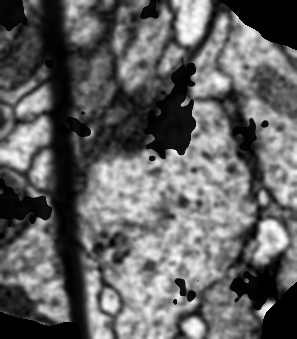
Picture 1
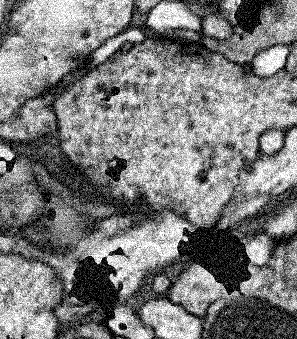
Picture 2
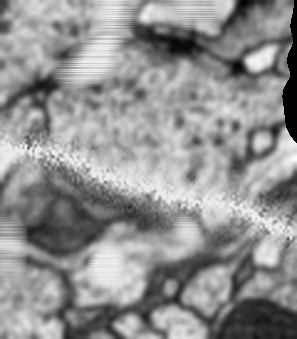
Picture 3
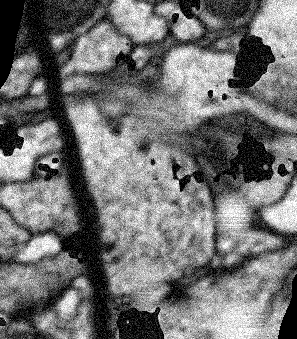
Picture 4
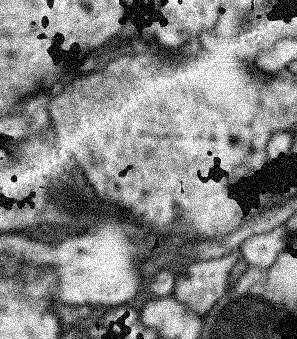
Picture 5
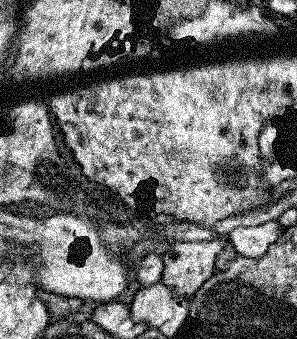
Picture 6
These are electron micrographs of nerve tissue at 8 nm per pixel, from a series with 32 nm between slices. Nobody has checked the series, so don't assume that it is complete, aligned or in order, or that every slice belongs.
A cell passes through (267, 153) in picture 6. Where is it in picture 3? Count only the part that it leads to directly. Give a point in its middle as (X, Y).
(263, 139)

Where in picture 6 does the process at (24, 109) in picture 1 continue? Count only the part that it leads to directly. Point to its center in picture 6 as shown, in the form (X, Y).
(115, 318)

